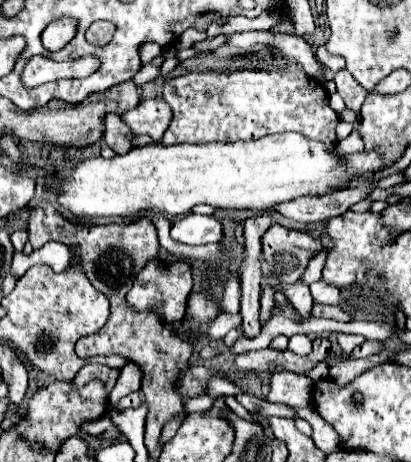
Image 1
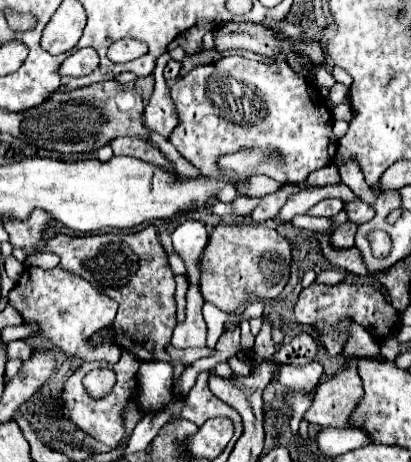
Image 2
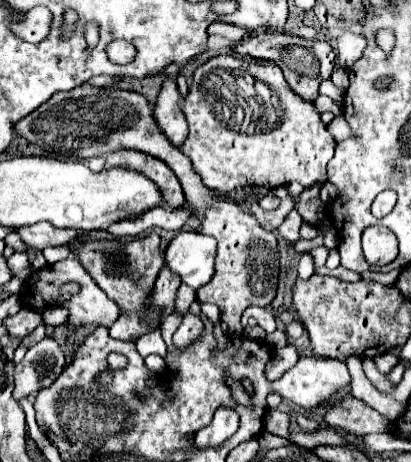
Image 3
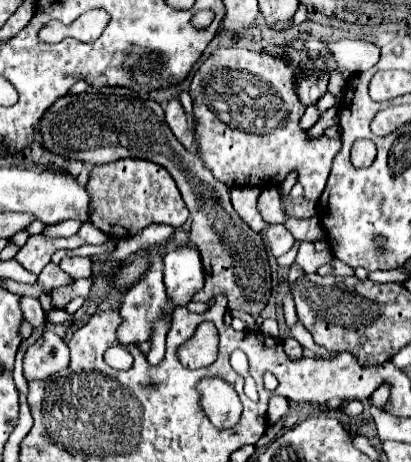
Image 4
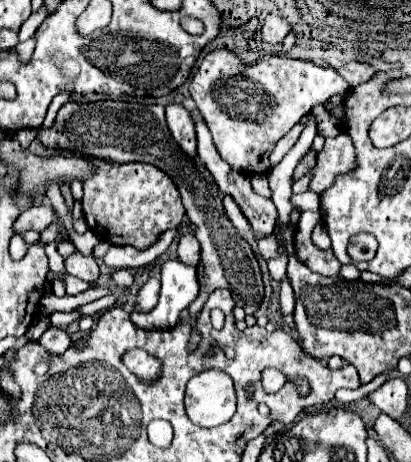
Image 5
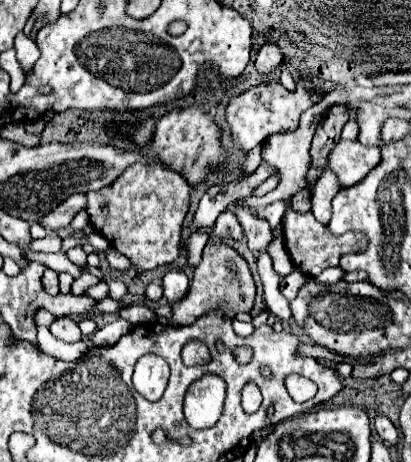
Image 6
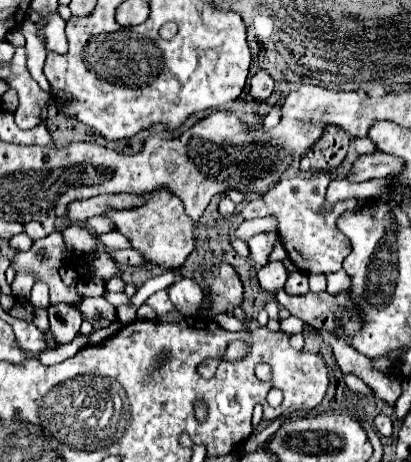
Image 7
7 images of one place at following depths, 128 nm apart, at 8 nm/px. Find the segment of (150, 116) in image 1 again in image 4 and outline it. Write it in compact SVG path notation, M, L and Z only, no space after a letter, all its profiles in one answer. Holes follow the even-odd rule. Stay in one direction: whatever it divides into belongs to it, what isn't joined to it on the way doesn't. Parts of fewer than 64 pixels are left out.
M176 98L174 100L168 100L168 104L164 108L166 122L168 122L170 130L174 132L174 136L178 138L178 142L190 150L192 144L194 144L194 134L192 134L194 128L192 128L192 122L188 120L184 108L180 104L176 104L176 102L178 102Z

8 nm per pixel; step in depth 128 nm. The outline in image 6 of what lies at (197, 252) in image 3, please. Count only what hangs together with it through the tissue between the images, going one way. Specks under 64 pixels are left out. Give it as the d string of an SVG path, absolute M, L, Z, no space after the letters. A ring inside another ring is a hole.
M168 270L162 278L162 288L164 288L164 298L174 304L178 300L182 300L188 292L188 286L190 286L190 280L188 276L184 274L184 270ZM118 318L116 322L110 322L110 324L106 324L104 328L96 330L96 332L92 334L92 342L94 342L94 346L108 346L108 344L116 344L116 342L118 342L118 338L120 338L122 334L130 332L130 328L134 328L134 326L132 326L128 320Z

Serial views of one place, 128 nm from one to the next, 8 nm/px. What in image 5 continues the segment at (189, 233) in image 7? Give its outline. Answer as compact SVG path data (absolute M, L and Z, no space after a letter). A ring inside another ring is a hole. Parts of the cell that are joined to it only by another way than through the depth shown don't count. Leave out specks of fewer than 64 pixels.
M130 162L130 164L106 164L84 182L84 220L88 228L100 238L118 246L134 246L146 250L166 230L178 228L184 218L184 206L180 202L174 182L156 166Z

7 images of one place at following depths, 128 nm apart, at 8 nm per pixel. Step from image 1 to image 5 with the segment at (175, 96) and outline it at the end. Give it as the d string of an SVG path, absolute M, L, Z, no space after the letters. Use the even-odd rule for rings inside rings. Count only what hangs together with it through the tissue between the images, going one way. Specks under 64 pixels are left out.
M218 48L204 56L198 72L192 78L190 94L212 132L214 146L222 160L226 160L234 172L246 172L248 176L252 176L272 172L272 164L268 158L272 154L272 148L276 146L276 140L286 136L292 126L311 112L314 104L324 104L331 96L343 94L349 88L348 82L342 76L338 76L332 68L322 68L312 62L280 56L268 56L250 64L240 60L234 52ZM338 134L336 138L328 138L324 142L324 148L316 156L316 164L312 168L312 178L310 178L310 190L320 194L324 192L336 174L352 170L356 164L356 154L352 140L346 134Z

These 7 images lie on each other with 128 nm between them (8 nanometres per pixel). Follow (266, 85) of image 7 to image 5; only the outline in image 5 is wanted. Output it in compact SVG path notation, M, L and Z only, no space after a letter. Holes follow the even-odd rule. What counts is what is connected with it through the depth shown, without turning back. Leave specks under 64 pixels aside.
M280 12L268 14L268 18L264 20L264 26L262 26L262 38L264 38L264 42L278 44L278 42L284 40L284 36L288 32L290 32L290 22L284 20L280 16Z

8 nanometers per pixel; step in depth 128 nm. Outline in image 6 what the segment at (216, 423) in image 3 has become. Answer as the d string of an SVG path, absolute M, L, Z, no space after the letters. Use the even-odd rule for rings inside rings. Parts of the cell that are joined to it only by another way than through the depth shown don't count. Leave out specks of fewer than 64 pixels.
M204 374L200 380L194 380L186 392L186 398L184 398L184 414L186 414L188 424L198 430L214 426L216 420L220 420L220 416L222 416L224 400L226 400L226 384L224 384L222 376Z

